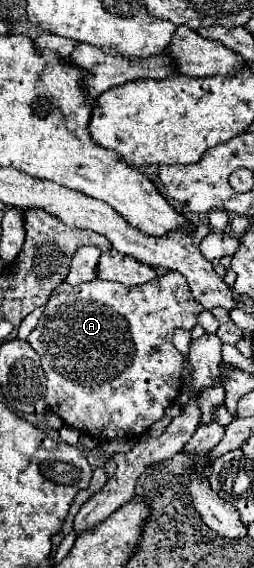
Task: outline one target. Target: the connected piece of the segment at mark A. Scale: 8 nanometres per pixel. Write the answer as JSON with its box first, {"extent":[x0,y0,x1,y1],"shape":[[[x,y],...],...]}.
{"extent":[28,271,202,439],"shape":[[[170,271],[170,273],[158,277],[152,283],[146,283],[146,285],[140,285],[140,287],[132,287],[132,289],[128,289],[128,287],[116,283],[116,281],[102,281],[102,279],[84,283],[84,285],[78,285],[78,287],[70,287],[68,283],[60,283],[58,289],[50,295],[50,301],[44,307],[44,315],[40,317],[38,327],[28,337],[28,343],[32,345],[32,349],[42,359],[42,367],[44,367],[44,373],[46,373],[46,379],[48,379],[48,383],[46,383],[46,403],[50,405],[50,409],[56,415],[60,415],[64,419],[64,423],[68,423],[68,427],[74,427],[74,429],[78,429],[82,433],[88,433],[88,435],[96,437],[96,439],[136,437],[136,435],[146,433],[152,423],[156,423],[158,419],[162,419],[164,409],[168,405],[176,403],[178,393],[182,389],[182,377],[180,377],[180,373],[182,373],[184,355],[172,345],[174,331],[176,329],[194,329],[196,323],[198,323],[196,319],[198,319],[200,313],[202,313],[202,305],[194,301],[192,291],[188,289],[186,279],[180,273],[176,273],[176,271]]]}

